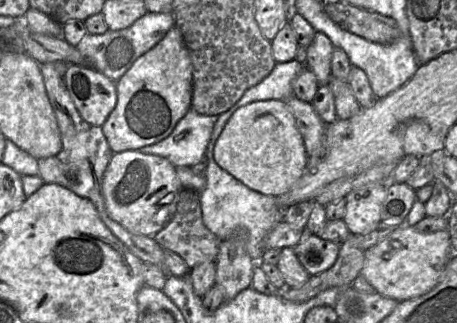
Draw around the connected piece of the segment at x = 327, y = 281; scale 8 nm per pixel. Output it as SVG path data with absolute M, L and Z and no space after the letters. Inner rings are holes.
M350 234L340 244L338 257L334 265L320 274L311 276L299 288L281 290L282 297L290 302L307 302L321 292L331 287L347 287L352 284L365 262L365 251L361 249L363 235Z

